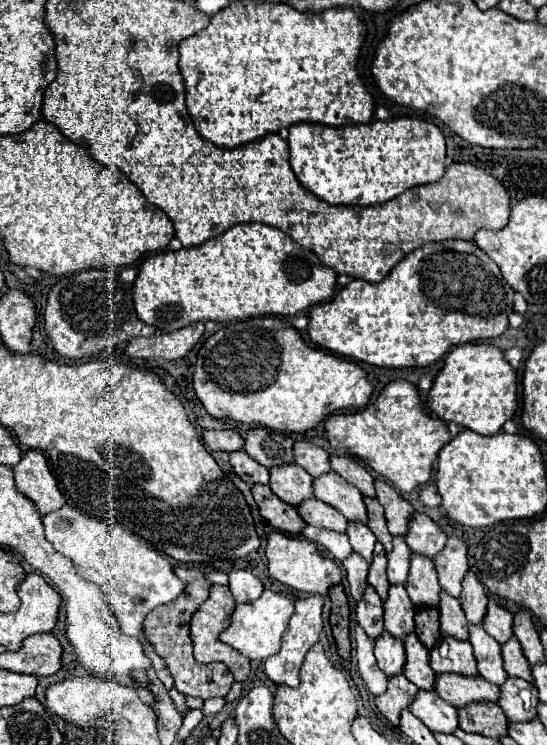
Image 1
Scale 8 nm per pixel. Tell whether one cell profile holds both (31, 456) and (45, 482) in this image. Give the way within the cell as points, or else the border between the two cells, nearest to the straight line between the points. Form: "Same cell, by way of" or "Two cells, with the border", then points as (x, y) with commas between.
Same cell, by way of (40, 465)

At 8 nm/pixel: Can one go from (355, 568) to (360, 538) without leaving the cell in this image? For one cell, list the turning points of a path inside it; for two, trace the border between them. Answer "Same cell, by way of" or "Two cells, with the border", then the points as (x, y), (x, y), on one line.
Two cells, with the border (354, 552), (359, 553), (359, 555), (363, 557), (363, 559), (367, 561), (367, 563), (370, 564)

